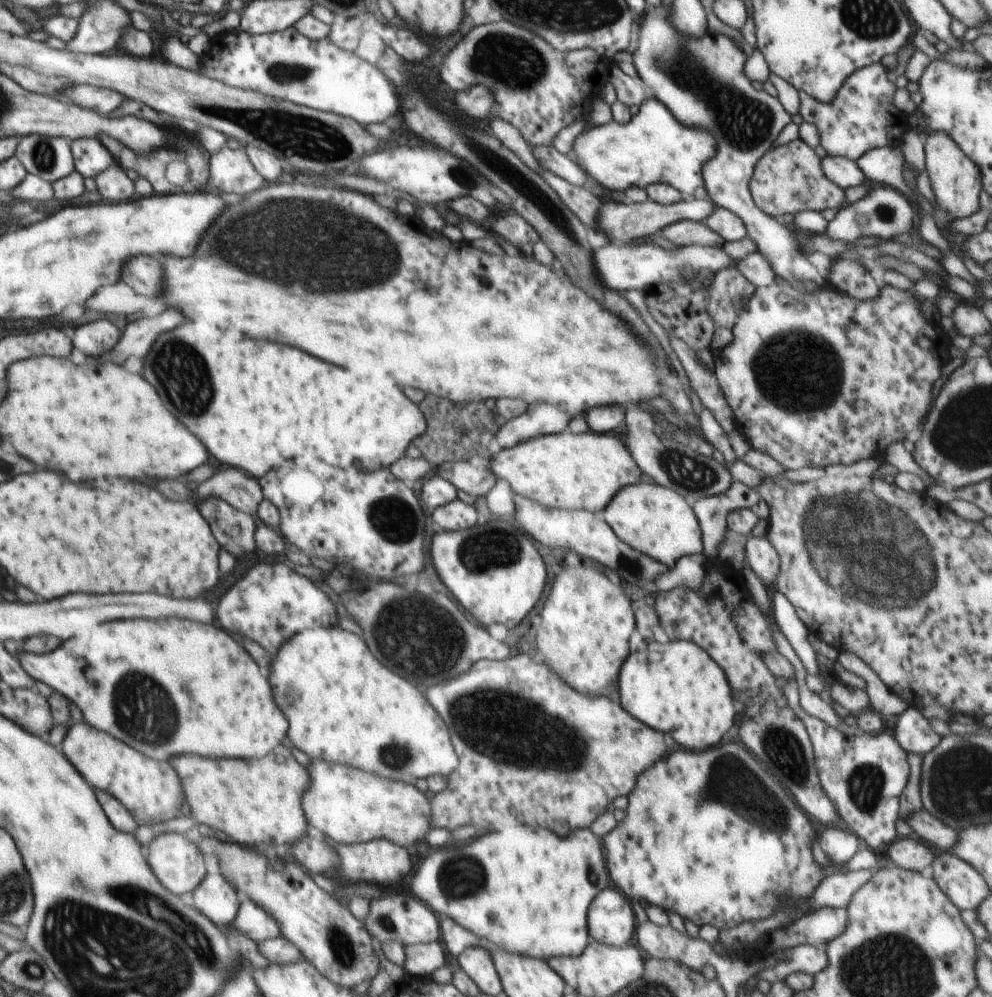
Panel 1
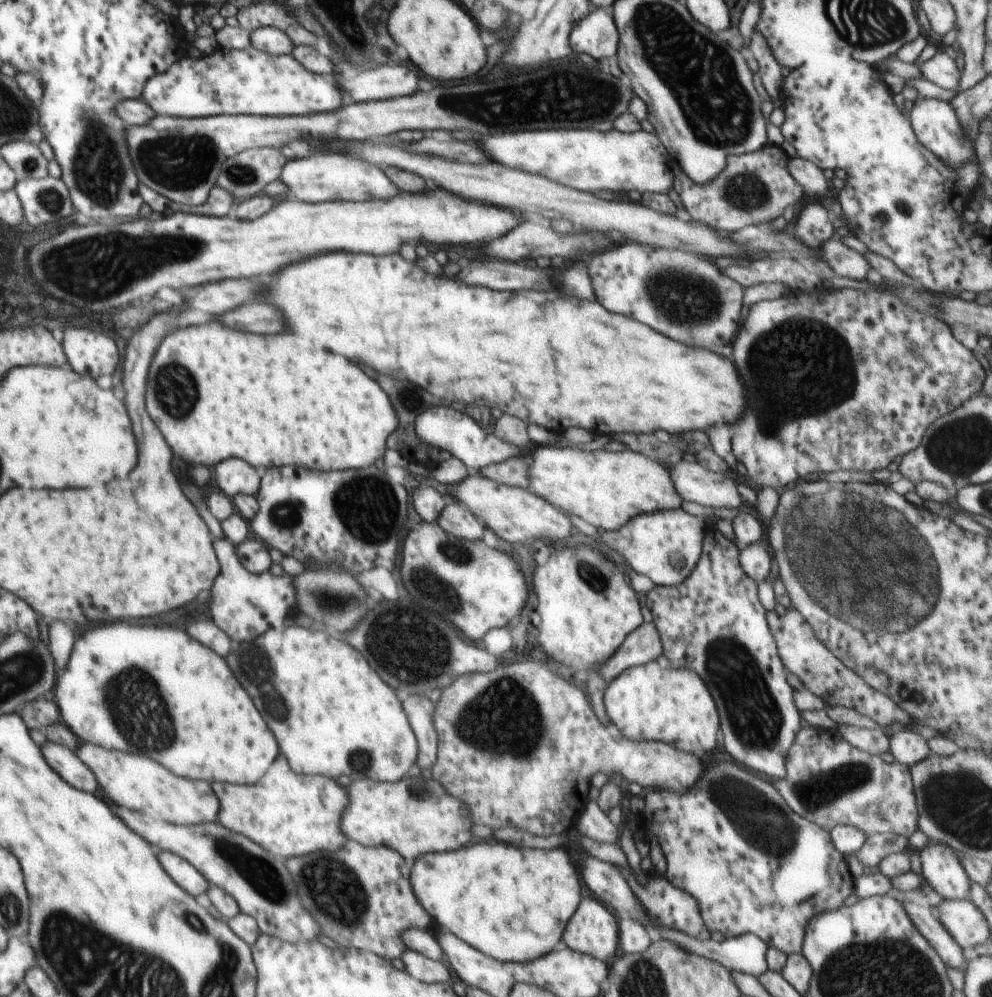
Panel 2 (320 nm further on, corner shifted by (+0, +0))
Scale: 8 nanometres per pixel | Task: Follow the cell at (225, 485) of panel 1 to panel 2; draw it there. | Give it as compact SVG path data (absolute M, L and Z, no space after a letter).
M238 457L223 460L214 470L216 470L216 484L230 498L235 494L254 497L262 482L262 471Z

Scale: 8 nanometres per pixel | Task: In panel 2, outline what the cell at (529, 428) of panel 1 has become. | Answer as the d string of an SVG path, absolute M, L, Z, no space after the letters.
M434 406L418 415L414 421L418 437L429 446L451 454L461 460L471 472L479 472L485 466L504 462L510 457L523 454L523 450L500 440L495 433L488 434L473 418L446 406Z

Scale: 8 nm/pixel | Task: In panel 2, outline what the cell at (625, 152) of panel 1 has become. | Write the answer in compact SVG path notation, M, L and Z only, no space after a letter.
M544 129L534 132L504 132L504 134L492 134L482 136L478 144L486 150L486 154L492 158L492 162L498 162L506 168L524 170L532 174L539 174L550 180L559 182L564 186L575 188L587 193L600 190L612 190L612 192L630 192L638 190L644 193L668 193L673 186L673 172L668 165L668 152L656 134L650 134L643 130L635 133L623 133L612 129L600 132L594 129Z

